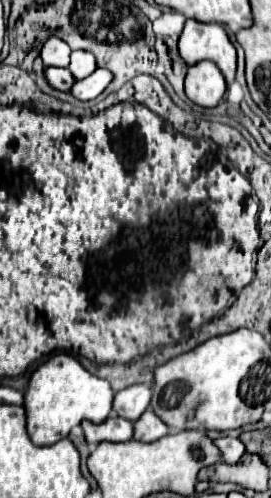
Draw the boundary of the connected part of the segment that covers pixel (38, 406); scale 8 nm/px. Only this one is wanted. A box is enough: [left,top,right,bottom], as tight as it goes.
[25,354,113,446]

